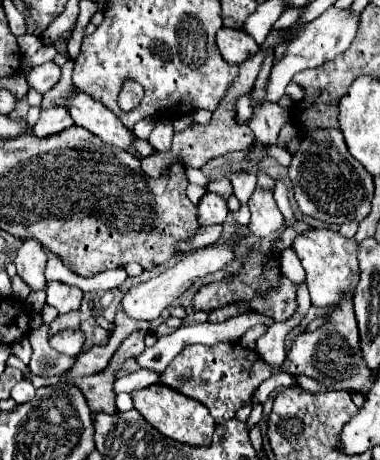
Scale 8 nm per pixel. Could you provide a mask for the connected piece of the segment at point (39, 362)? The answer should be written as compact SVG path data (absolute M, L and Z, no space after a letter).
M42 325L39 329L32 330L29 335L29 343L33 349L29 369L35 375L61 375L67 373L67 369L73 367L75 357L61 355L49 347L49 325Z

